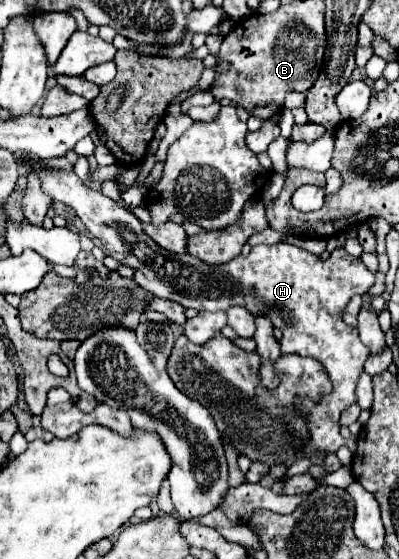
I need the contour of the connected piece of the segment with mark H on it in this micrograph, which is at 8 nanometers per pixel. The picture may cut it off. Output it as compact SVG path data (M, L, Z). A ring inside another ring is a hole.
M20 153L20 157L24 159L20 173L36 175L42 181L42 191L46 195L72 207L110 257L136 269L134 279L146 291L154 293L156 297L176 301L186 309L192 307L196 311L226 311L230 305L244 305L246 309L250 309L250 313L260 313L262 309L274 323L274 327L282 329L282 353L296 353L318 359L326 367L334 385L332 393L320 403L306 399L298 401L300 409L308 417L308 429L312 433L310 445L306 445L302 457L310 457L318 449L332 453L342 445L352 445L352 441L340 437L338 419L348 405L356 403L356 381L364 371L364 361L370 355L370 349L358 339L358 329L346 325L342 317L350 299L354 295L364 295L374 283L372 271L368 271L358 257L348 255L340 247L332 251L328 259L320 259L318 255L312 255L302 247L276 243L256 245L252 247L248 257L236 257L226 265L210 267L190 253L178 257L154 245L154 241L144 233L142 221L128 207L112 201L100 191L86 187L74 171L48 167L30 153Z

